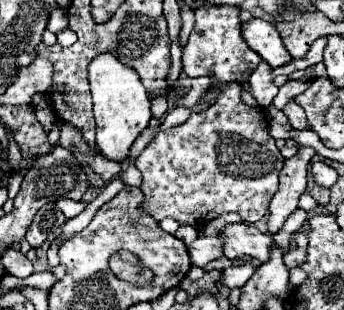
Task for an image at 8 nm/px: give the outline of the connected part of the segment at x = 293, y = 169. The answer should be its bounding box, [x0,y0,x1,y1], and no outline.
[268,146,314,234]

